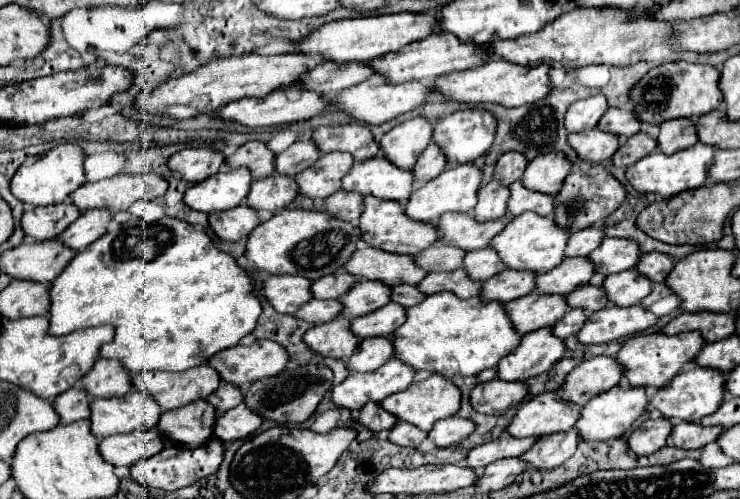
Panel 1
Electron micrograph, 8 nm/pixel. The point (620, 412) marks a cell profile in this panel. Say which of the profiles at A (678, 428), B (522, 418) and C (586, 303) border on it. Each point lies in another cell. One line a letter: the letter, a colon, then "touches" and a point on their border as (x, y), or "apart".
A: apart
B: touches (578, 418)
C: apart

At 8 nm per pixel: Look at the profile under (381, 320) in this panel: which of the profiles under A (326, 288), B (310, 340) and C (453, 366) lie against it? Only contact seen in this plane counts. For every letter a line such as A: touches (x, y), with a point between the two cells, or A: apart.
A: apart
B: touches (352, 330)
C: touches (399, 325)

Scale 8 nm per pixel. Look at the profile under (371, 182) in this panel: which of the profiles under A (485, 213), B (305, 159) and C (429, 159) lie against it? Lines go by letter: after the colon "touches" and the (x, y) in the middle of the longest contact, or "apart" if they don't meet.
A: apart
B: apart
C: touches (413, 179)

